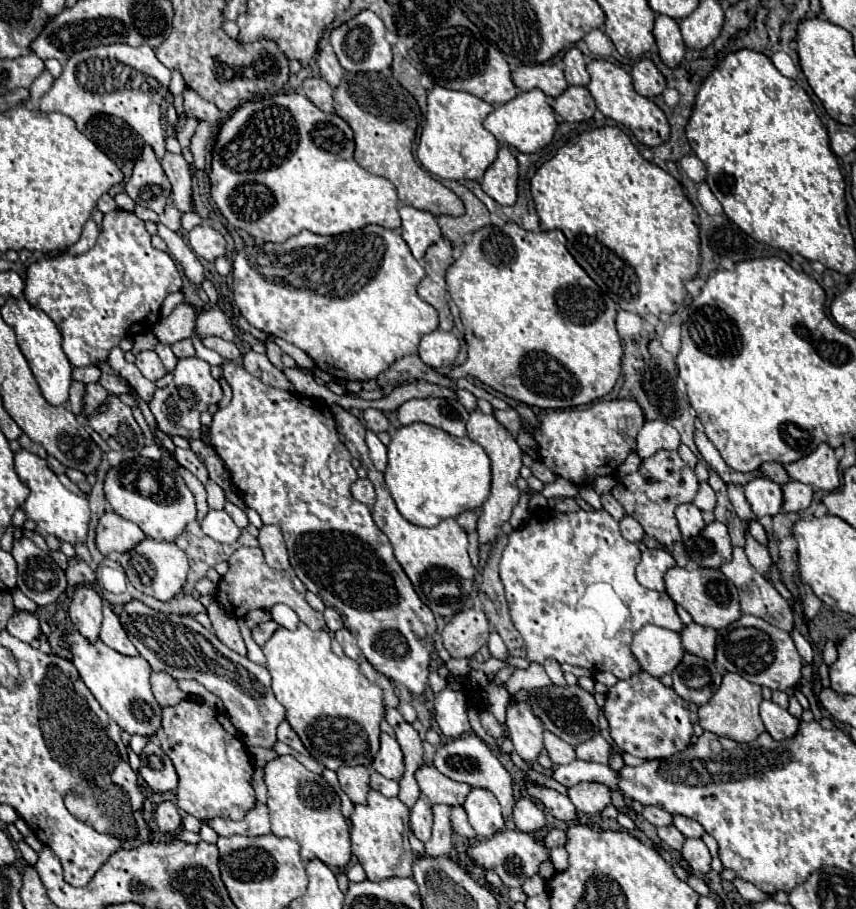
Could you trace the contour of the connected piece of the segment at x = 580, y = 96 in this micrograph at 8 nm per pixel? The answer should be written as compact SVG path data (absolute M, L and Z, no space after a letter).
M569 86L561 96L551 100L551 108L567 122L581 122L593 116L595 100L585 86Z

